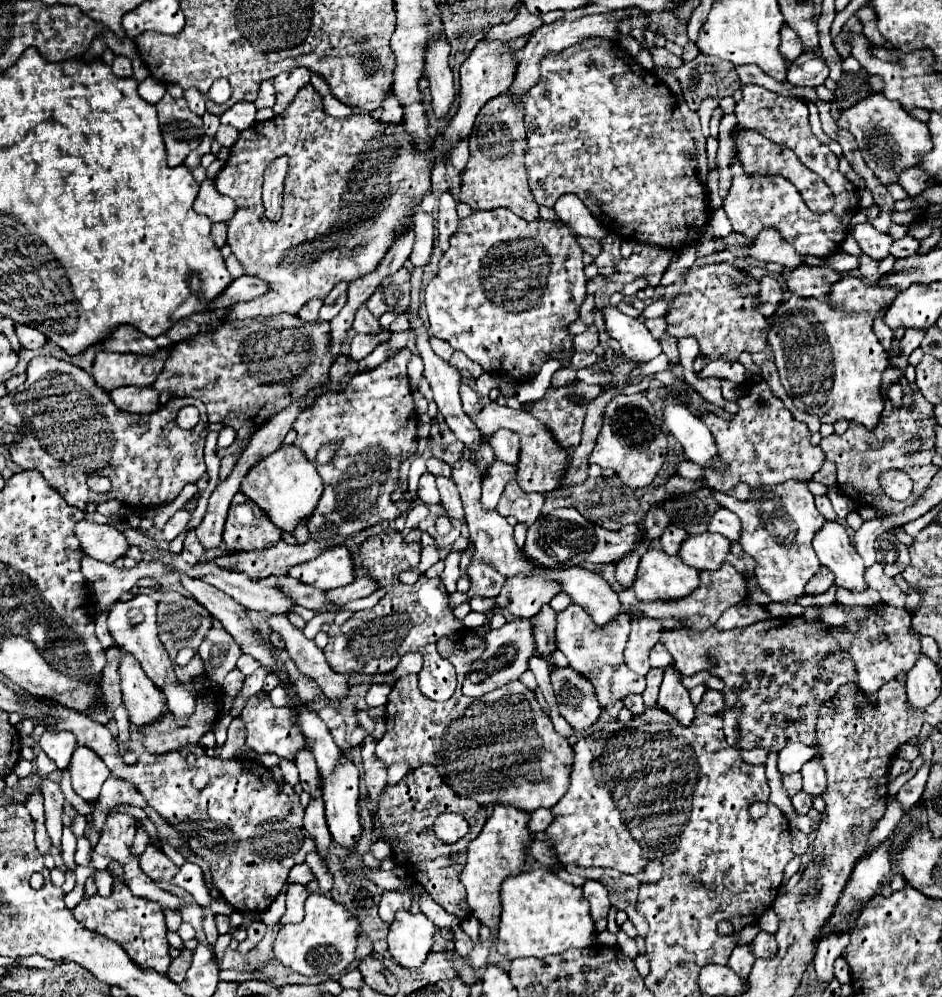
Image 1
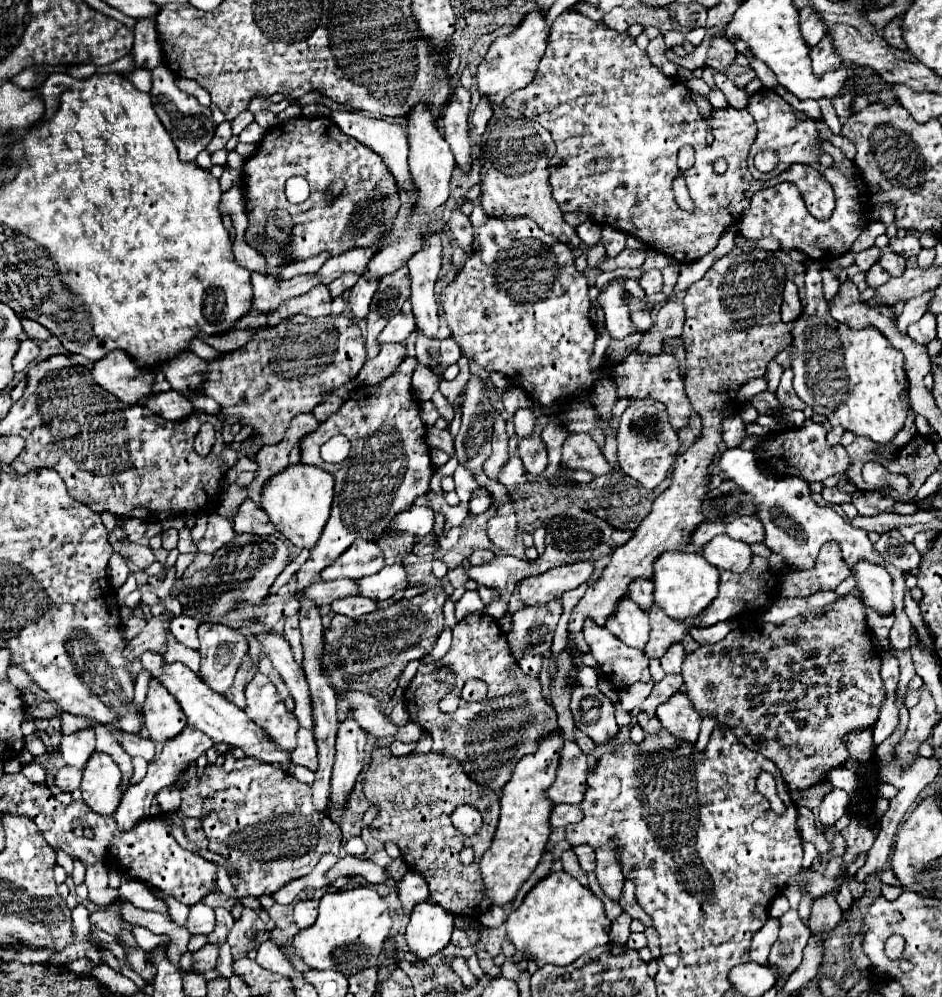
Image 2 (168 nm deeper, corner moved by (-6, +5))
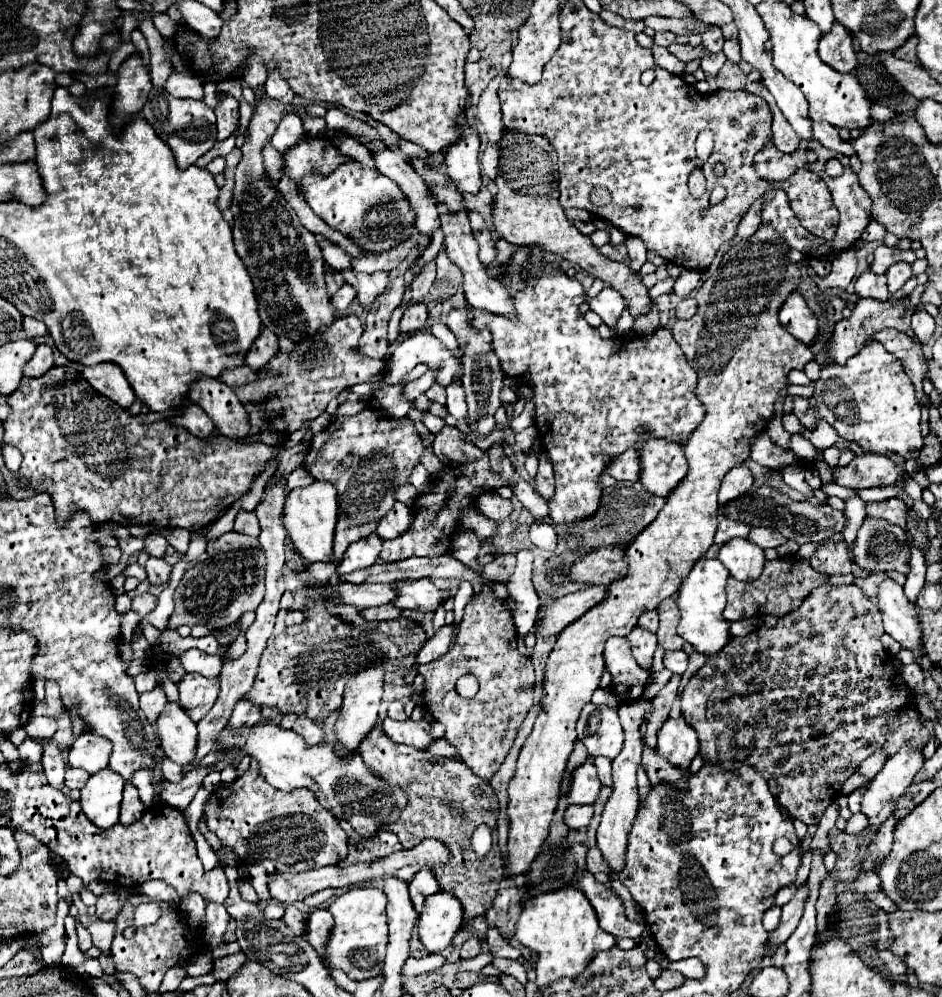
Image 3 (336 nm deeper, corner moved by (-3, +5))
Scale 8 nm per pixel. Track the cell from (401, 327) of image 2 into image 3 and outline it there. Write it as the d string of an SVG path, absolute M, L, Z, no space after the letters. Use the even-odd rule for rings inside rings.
M422 301L420 303L412 303L404 311L404 317L400 321L400 333L408 335L408 333L424 329L426 319L428 319L428 307L426 307L426 303L422 303Z

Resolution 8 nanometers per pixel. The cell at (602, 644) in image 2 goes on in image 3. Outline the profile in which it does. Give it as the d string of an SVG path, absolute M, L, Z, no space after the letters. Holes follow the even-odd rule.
M610 637L604 649L606 669L612 673L612 691L622 701L636 701L644 693L650 673L632 657L632 649L624 637Z

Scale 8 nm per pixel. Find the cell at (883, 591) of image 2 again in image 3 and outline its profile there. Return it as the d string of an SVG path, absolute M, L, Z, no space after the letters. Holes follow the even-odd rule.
M886 579L880 585L876 601L884 619L886 633L892 639L896 639L904 649L912 651L914 659L918 661L922 657L922 645L924 645L920 633L918 607L906 599L904 589L892 579Z

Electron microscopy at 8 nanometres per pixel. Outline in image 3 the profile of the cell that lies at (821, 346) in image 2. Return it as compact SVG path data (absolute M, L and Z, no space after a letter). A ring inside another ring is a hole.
M878 341L866 343L864 349L842 367L822 367L820 381L812 385L818 403L816 411L842 439L858 443L868 453L896 453L906 459L920 455L924 437L920 433L920 403L916 401L914 385L900 361L896 361Z

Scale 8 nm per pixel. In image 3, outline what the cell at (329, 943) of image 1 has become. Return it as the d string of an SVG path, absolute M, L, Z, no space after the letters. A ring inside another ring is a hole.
M354 887L340 895L328 911L332 913L336 927L328 941L328 963L334 969L342 969L350 979L362 981L376 977L384 965L386 945L388 945L388 925L386 925L386 897L374 887Z

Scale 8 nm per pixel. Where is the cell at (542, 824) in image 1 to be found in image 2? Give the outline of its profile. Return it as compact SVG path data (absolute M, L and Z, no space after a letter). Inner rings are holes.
M555 805L553 811L551 811L551 817L549 817L549 823L551 827L567 827L571 823L577 823L581 821L581 809L577 805Z

